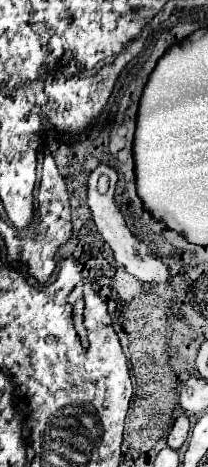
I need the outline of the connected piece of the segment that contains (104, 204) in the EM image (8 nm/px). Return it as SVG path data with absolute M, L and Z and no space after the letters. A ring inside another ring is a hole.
M98 165L90 177L88 177L88 207L92 211L92 219L98 227L98 233L104 237L104 241L112 247L114 251L114 257L120 265L126 267L126 271L134 277L138 277L140 281L144 283L154 283L154 285L160 285L160 283L168 283L170 281L170 271L168 267L154 257L154 253L128 229L126 225L126 219L124 215L120 213L120 209L114 205L114 189L116 189L116 181L118 181L118 175L116 171L110 167L110 165Z

